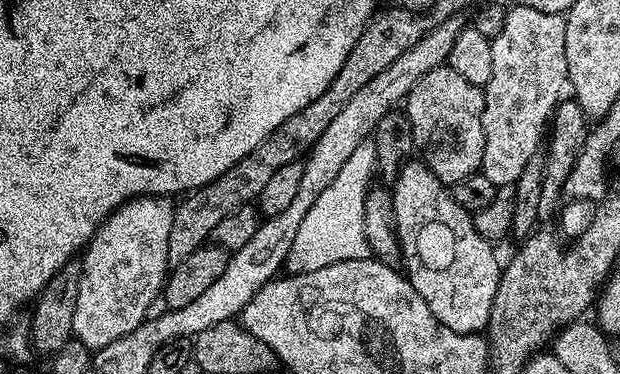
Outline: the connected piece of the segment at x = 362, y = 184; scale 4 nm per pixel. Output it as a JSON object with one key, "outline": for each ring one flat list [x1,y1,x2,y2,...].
{"outline":[[375,143,360,144,348,158,346,166,338,170,338,176,302,218,302,226,298,226,298,234,294,238,294,246,290,250,286,261,289,273,309,272,328,266,334,262,346,260,366,260,372,256,371,246,367,242,366,231,363,225,363,208,372,176,376,172,376,146]]}

